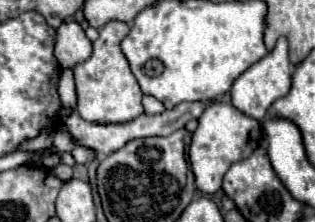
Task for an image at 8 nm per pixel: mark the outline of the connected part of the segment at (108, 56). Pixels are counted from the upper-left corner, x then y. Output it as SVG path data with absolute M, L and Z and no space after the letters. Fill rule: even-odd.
M110 21L100 29L100 37L94 41L94 53L88 61L74 67L78 105L76 111L90 123L128 123L144 113L142 89L130 71L130 63L124 57L120 43L128 35L130 25L124 21Z

